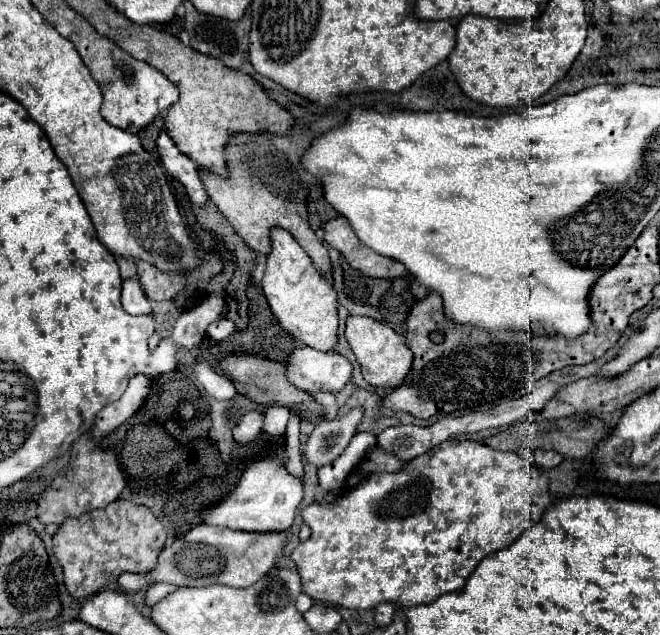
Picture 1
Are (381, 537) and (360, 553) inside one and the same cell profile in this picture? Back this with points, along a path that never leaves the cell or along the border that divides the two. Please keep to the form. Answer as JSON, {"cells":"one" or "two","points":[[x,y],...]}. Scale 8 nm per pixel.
{"cells":"one","points":[[362,553]]}

